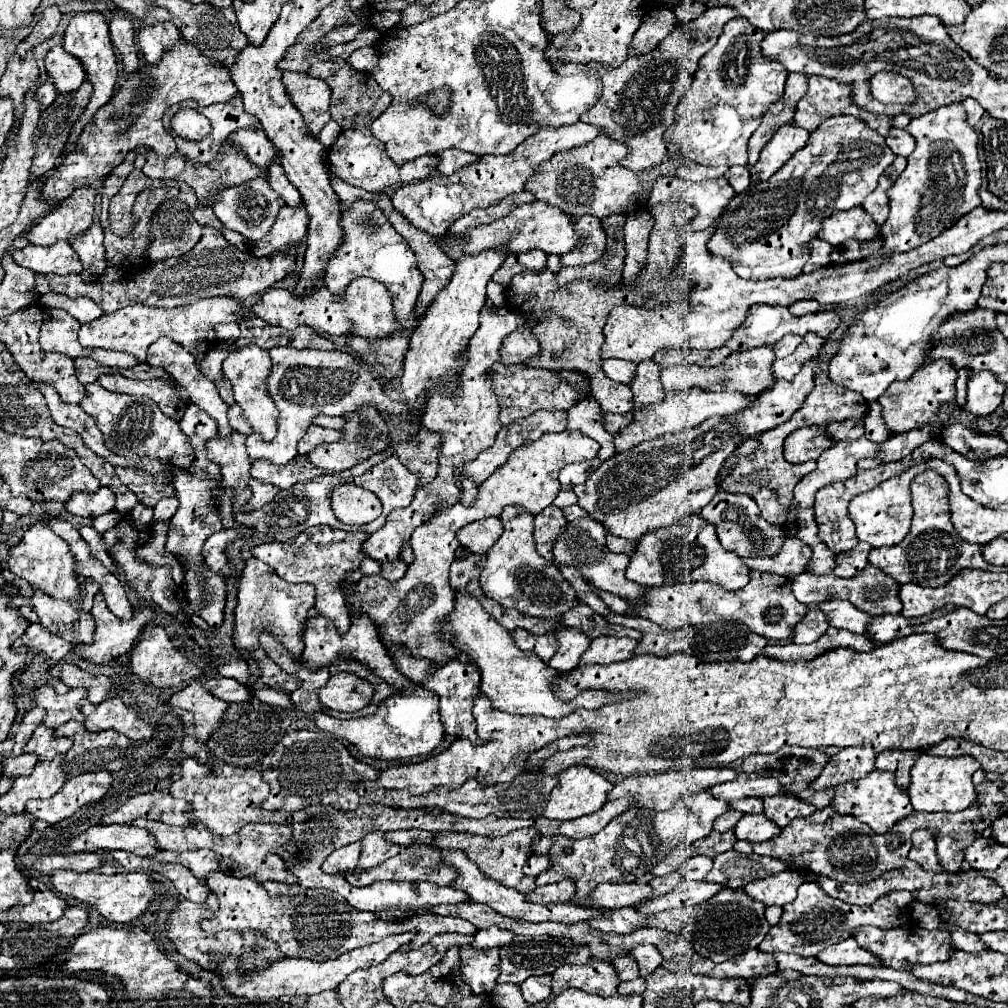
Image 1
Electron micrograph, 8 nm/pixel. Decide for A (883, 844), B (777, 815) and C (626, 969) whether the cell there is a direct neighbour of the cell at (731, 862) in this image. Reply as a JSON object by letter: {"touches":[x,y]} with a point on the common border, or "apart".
{"A":{"touches":[774,857]},"B":"apart","C":"apart"}

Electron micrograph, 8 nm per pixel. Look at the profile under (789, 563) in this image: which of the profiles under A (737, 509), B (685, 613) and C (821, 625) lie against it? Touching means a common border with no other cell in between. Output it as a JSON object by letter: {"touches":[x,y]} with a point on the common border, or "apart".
{"A":{"touches":[766,555]},"B":{"touches":[771,572]},"C":"apart"}

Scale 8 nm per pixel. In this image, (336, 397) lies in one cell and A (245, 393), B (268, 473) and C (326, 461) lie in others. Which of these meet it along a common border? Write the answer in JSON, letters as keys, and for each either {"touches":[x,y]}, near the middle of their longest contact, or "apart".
{"A":{"touches":[271,400]},"B":{"touches":[276,464]},"C":{"touches":[364,407]}}

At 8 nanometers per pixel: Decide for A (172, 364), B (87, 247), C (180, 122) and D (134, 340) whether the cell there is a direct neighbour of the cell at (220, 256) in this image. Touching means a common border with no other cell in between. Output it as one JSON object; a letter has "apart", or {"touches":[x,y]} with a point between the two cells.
{"A":"apart","B":{"touches":[86,282]},"C":"apart","D":{"touches":[173,306]}}

